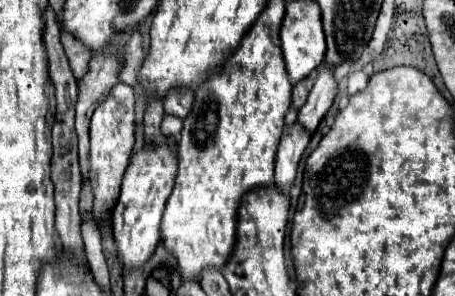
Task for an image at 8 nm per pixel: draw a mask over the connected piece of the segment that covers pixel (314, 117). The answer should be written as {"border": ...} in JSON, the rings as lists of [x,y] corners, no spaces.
{"border":[[[320,65],[318,79],[316,79],[304,107],[298,111],[298,125],[302,125],[304,131],[314,133],[318,123],[330,109],[334,97],[336,97],[336,81],[334,81],[332,73],[328,73],[328,69],[324,69],[324,65]]]}

